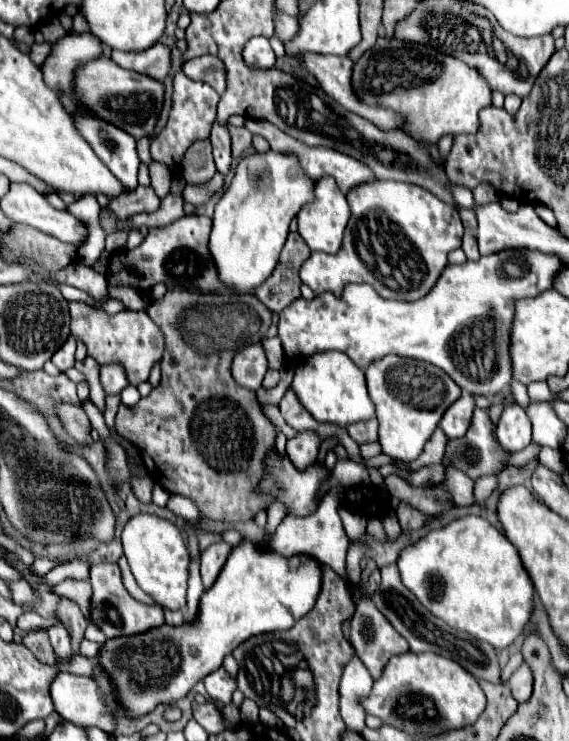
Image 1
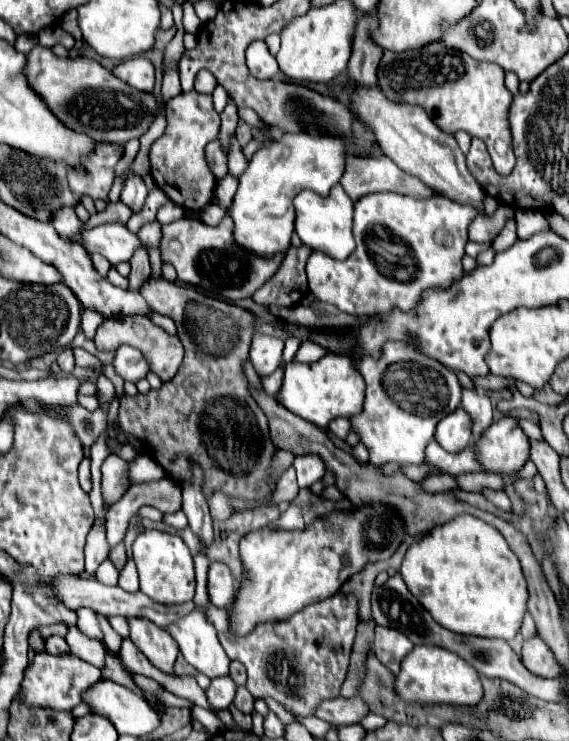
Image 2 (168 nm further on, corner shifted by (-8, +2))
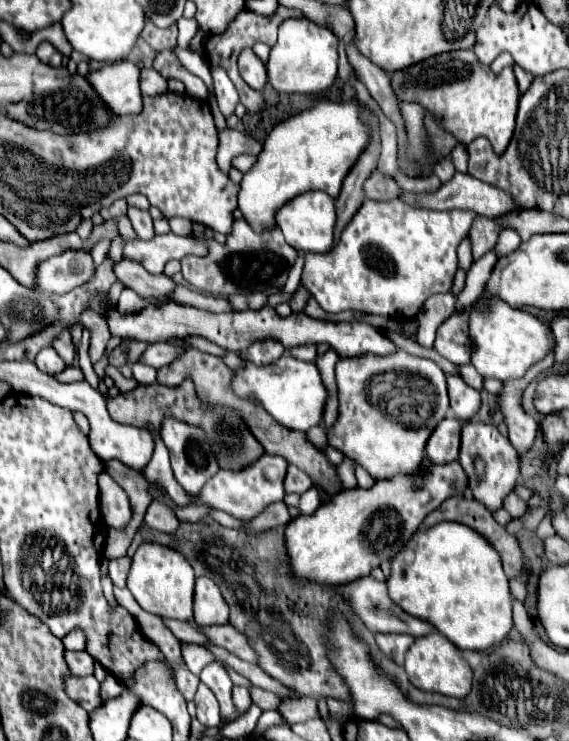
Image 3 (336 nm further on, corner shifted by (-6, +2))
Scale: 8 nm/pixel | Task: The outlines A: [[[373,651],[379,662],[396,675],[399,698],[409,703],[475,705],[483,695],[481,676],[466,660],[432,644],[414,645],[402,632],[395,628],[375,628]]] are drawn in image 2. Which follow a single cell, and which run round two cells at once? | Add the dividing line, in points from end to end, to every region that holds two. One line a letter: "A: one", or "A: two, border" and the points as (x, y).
A: two, border (414, 645), (401, 660), (400, 668), (396, 675)

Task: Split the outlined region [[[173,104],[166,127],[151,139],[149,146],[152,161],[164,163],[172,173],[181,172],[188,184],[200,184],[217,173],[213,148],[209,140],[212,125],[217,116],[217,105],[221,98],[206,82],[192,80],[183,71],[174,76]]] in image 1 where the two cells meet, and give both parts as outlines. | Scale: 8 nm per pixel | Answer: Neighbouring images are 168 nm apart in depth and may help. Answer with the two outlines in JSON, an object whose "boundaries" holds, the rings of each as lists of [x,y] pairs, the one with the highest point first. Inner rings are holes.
{"boundaries":[[[[183,71],[174,76],[173,81],[173,104],[166,127],[151,139],[149,146],[152,161],[164,163],[172,173],[180,172],[180,161],[184,153],[194,141],[209,139],[212,125],[217,116],[217,105],[221,98],[212,86],[206,82],[192,80],[184,75]]],[[[209,139],[194,141],[180,161],[180,172],[188,184],[200,184],[217,173]]]]}

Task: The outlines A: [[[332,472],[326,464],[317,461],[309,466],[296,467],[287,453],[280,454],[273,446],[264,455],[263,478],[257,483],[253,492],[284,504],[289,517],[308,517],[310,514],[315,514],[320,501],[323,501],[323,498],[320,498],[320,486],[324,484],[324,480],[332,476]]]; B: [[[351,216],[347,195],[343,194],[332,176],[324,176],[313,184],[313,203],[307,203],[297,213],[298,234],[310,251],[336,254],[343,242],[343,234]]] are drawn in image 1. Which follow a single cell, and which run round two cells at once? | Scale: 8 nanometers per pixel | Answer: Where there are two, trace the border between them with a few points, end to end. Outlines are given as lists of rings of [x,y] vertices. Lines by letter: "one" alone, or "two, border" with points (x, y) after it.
A: one
B: one

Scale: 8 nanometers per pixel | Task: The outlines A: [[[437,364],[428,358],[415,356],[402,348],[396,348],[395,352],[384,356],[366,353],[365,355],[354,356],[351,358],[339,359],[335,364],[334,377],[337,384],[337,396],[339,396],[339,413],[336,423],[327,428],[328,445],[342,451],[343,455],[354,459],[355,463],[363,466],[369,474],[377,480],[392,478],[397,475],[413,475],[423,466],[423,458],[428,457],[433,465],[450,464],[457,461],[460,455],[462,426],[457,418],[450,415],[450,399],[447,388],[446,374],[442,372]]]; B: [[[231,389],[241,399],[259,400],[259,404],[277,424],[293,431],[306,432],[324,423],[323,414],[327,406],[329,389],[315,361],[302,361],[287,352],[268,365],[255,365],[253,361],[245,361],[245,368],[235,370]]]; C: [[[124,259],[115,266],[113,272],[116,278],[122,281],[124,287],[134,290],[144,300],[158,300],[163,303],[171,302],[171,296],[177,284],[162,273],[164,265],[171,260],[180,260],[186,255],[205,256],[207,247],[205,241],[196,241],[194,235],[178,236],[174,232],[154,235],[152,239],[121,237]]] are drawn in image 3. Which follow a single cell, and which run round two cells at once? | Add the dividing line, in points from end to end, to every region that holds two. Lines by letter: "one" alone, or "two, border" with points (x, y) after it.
A: two, border (450, 415), (446, 416), (431, 431), (425, 444), (425, 456)
B: one
C: two, border (124, 258), (134, 259), (152, 273), (161, 273)

